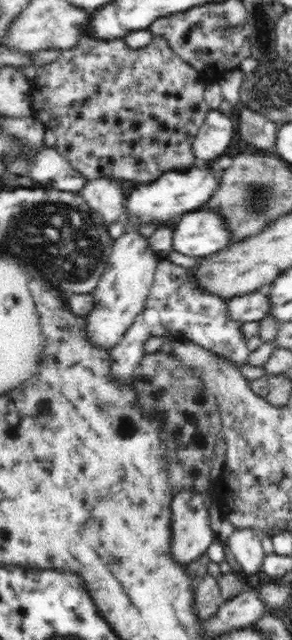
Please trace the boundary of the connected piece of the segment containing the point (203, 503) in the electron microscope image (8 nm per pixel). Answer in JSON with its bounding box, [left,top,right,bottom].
[171,488,217,566]

